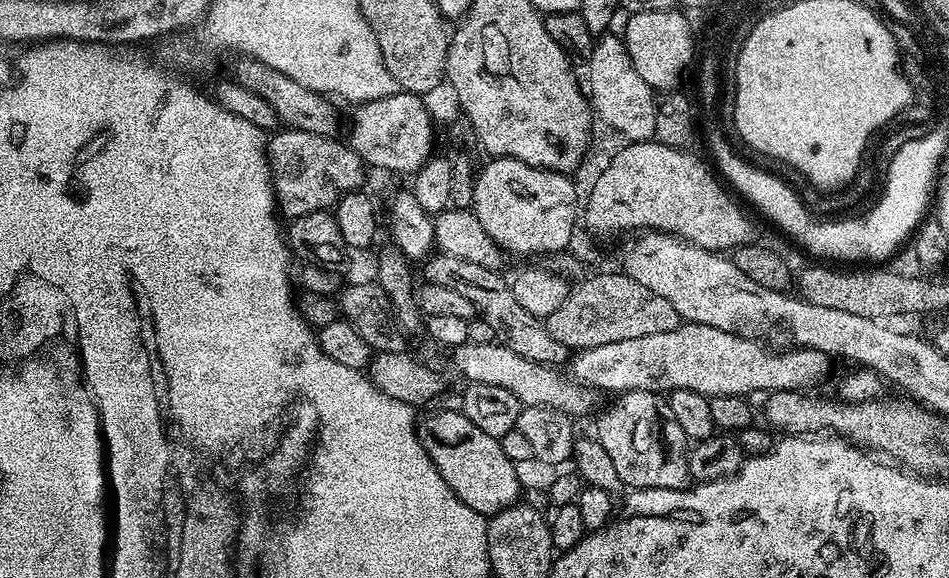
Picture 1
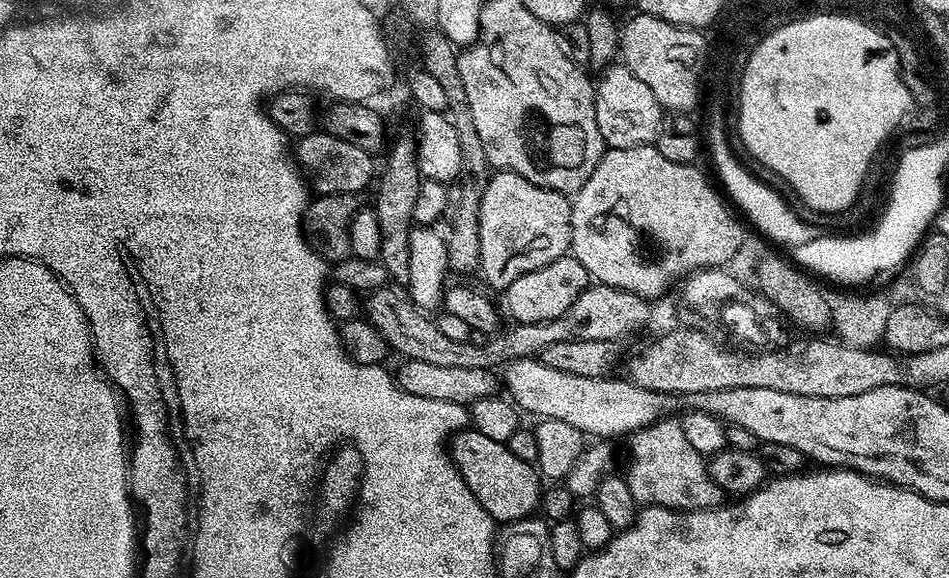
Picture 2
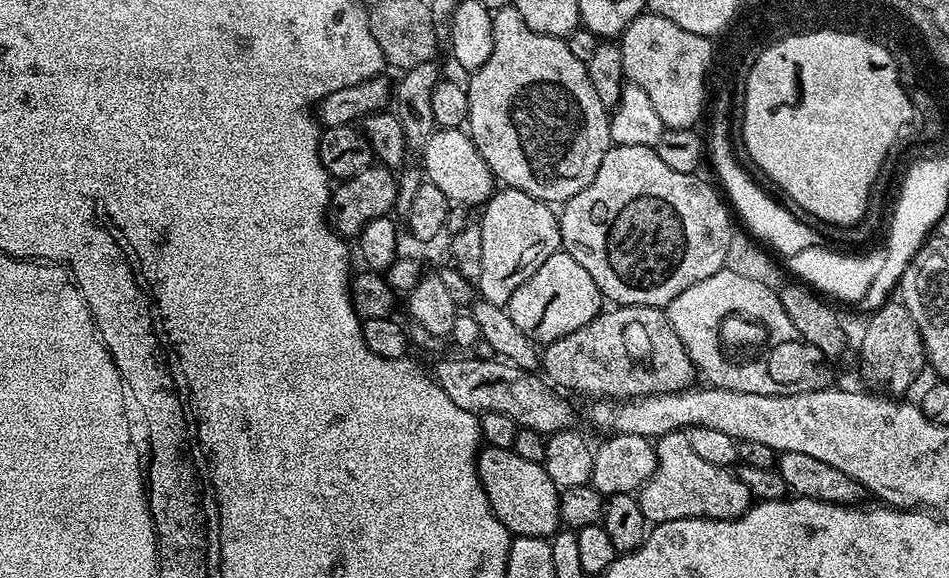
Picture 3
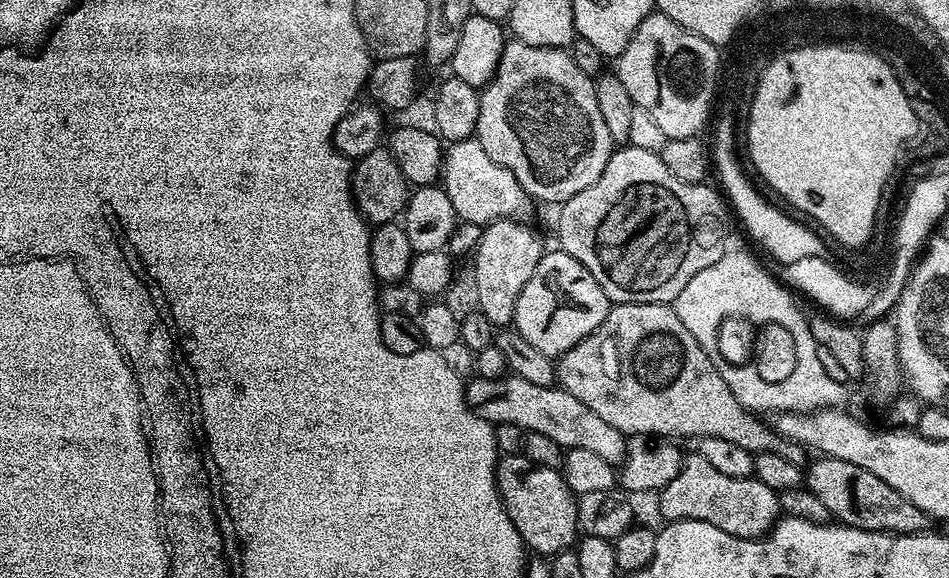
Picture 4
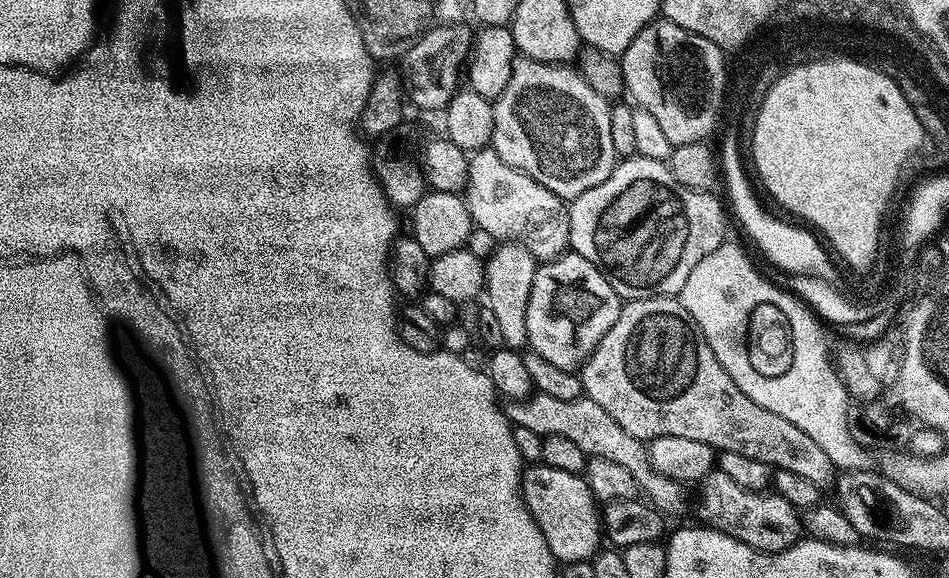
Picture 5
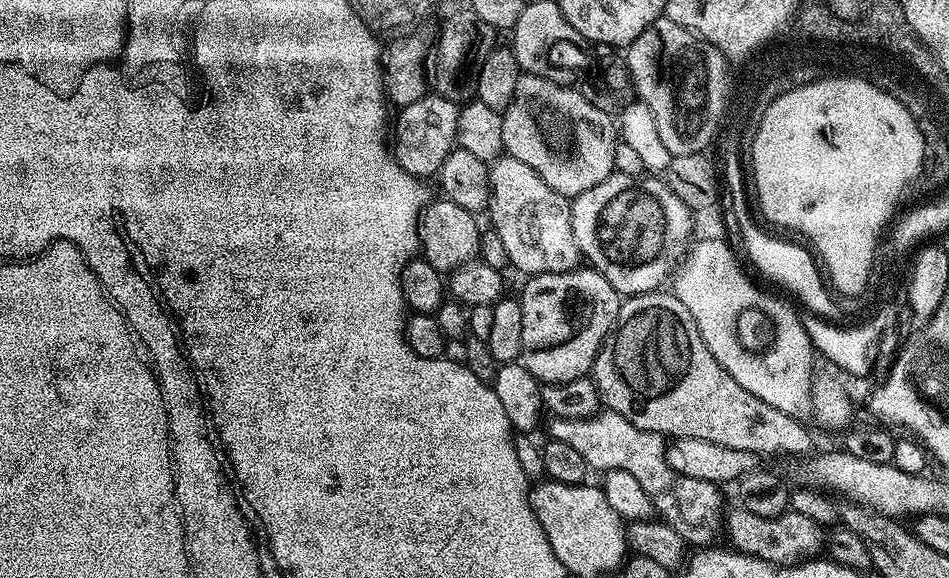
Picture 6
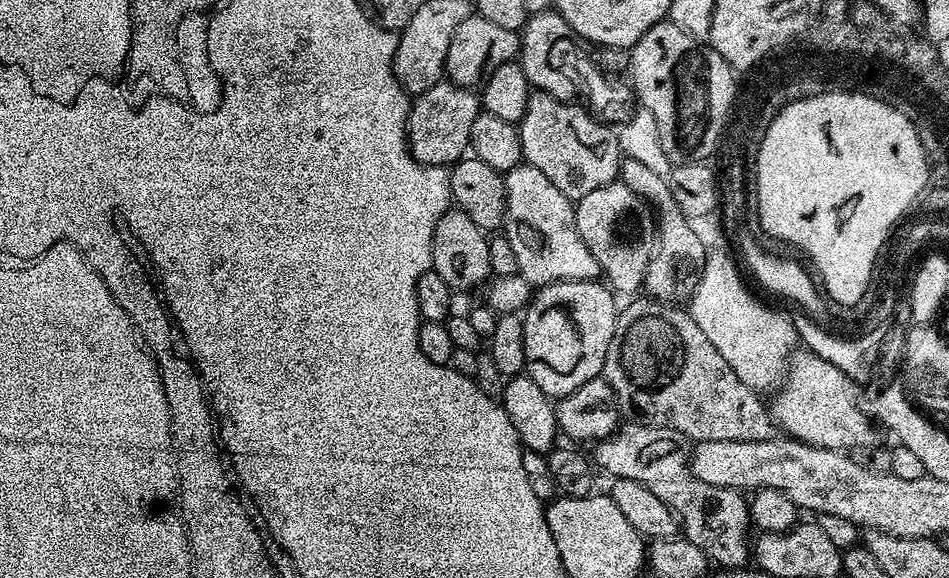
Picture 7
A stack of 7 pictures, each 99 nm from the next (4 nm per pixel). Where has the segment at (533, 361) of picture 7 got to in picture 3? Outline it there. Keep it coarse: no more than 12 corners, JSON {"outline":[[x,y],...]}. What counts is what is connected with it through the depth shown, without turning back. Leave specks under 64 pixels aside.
{"outline":[[555,252],[507,305],[543,346],[602,311],[594,278]]}

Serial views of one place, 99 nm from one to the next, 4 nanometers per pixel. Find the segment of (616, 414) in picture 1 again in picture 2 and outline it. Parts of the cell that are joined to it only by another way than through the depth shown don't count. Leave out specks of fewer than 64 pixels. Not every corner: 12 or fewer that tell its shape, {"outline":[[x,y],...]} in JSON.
{"outline":[[679,419],[632,433],[637,505],[697,512],[725,503]]}

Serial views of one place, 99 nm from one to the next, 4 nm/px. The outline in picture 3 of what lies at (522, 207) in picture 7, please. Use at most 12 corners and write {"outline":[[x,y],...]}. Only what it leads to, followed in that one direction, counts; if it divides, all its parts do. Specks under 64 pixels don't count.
{"outline":[[434,131],[422,172],[453,205],[487,205],[494,177],[467,131]]}

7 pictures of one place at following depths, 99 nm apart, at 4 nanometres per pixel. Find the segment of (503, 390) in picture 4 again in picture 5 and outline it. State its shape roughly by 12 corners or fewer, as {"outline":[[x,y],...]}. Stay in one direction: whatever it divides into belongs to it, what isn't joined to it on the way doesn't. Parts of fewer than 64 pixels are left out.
{"outline":[[587,398],[509,403],[515,427],[561,436],[585,457],[626,466],[657,512],[683,510],[685,485]]}

